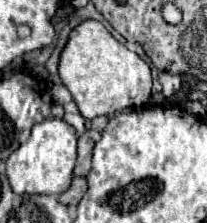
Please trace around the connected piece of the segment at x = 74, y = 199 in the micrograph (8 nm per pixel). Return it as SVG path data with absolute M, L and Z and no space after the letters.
M74 177L70 189L64 191L62 195L58 195L58 201L64 203L64 205L78 205L80 199L84 197L86 189L88 189L88 181L86 181L86 177Z

